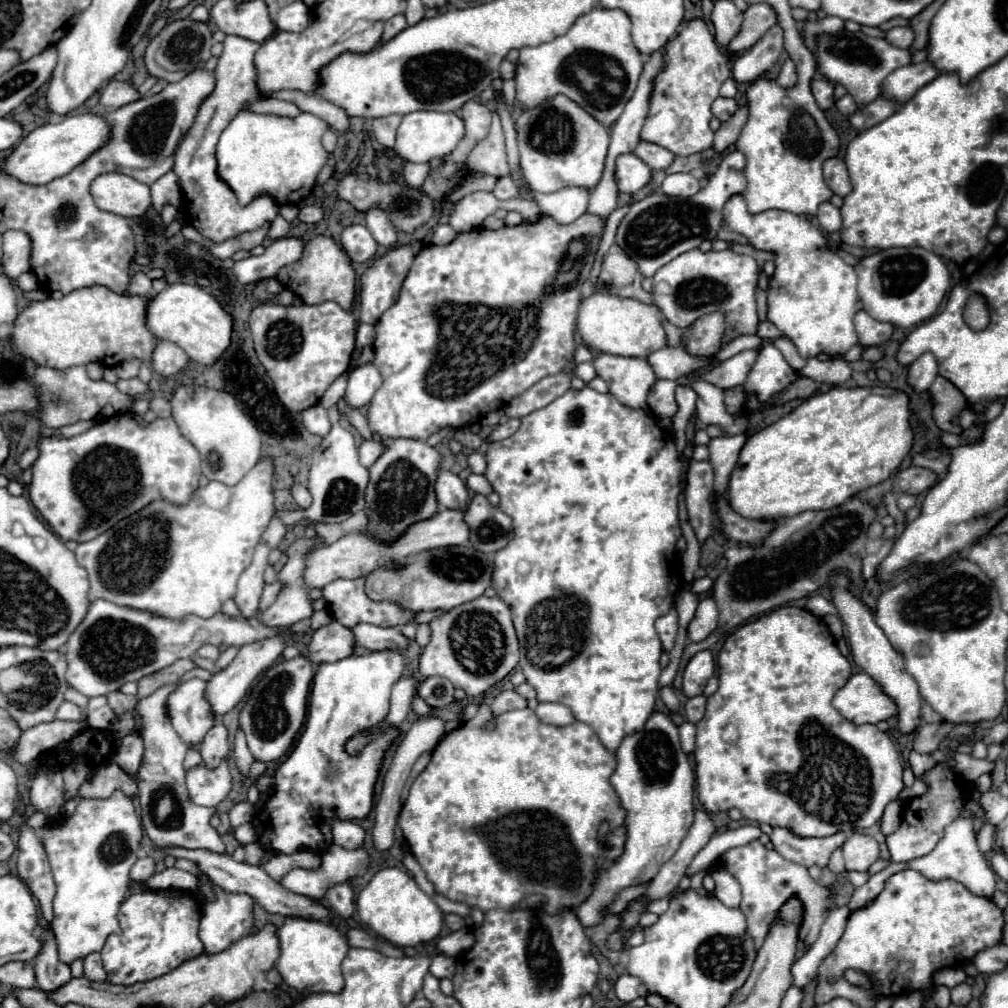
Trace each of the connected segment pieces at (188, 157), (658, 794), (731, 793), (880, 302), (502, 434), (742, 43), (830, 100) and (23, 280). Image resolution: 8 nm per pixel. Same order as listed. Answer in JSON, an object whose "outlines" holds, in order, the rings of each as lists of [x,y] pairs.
{"outlines":[[[[226,36],[224,52],[214,70],[216,88],[200,106],[192,128],[186,132],[186,136],[182,138],[176,150],[174,172],[182,182],[184,204],[186,204],[184,210],[188,222],[202,236],[214,242],[222,242],[250,230],[258,230],[266,222],[272,222],[278,216],[278,204],[270,196],[258,196],[248,206],[240,206],[234,192],[216,174],[216,144],[222,130],[242,110],[246,102],[260,98],[260,92],[256,88],[256,68],[254,68],[254,54],[258,52],[260,46],[262,44],[254,44],[252,40],[240,36]]],[[[654,712],[640,732],[626,736],[616,750],[616,760],[618,766],[610,784],[626,810],[626,844],[622,856],[610,868],[598,870],[590,900],[576,908],[582,926],[600,924],[620,890],[650,882],[660,866],[674,856],[694,822],[694,770],[680,748],[678,728],[666,714]]],[[[782,606],[782,608],[776,608],[768,614],[764,614],[762,618],[758,618],[754,622],[740,626],[736,632],[732,632],[726,638],[726,642],[720,650],[720,656],[718,656],[720,686],[718,686],[716,694],[712,694],[708,698],[706,716],[696,724],[698,734],[696,734],[696,750],[694,750],[694,769],[696,784],[698,784],[698,798],[704,806],[704,810],[726,812],[730,808],[738,808],[746,820],[782,826],[782,828],[792,830],[798,836],[832,836],[836,832],[850,832],[850,830],[858,832],[860,830],[860,818],[862,818],[862,828],[874,826],[880,820],[886,804],[892,800],[898,800],[898,794],[904,788],[902,764],[900,764],[900,756],[898,756],[898,752],[896,752],[896,748],[894,748],[894,744],[886,732],[880,732],[874,724],[856,726],[856,724],[848,722],[846,718],[842,718],[834,710],[834,706],[830,704],[836,690],[840,690],[846,684],[850,674],[852,674],[852,666],[840,654],[840,650],[834,642],[834,636],[830,634],[830,630],[826,630],[822,620],[816,618],[814,614],[810,614],[808,610],[802,610],[796,606]]],[[[924,248],[880,250],[876,254],[862,258],[862,262],[856,264],[854,268],[856,268],[856,274],[858,274],[858,296],[862,300],[864,310],[870,312],[870,316],[874,316],[876,320],[886,320],[888,324],[894,324],[894,326],[900,326],[900,328],[912,328],[912,326],[928,320],[930,316],[934,316],[934,312],[938,310],[944,294],[950,288],[950,274],[948,274],[946,264],[934,252],[928,252]]],[[[508,420],[506,424],[502,424],[502,426],[496,426],[490,434],[488,434],[488,442],[496,442],[496,440],[504,440],[504,438],[510,438],[516,430],[518,430],[518,426],[520,426],[520,420]]],[[[752,4],[746,12],[744,12],[744,22],[742,28],[738,32],[738,36],[734,36],[734,40],[730,40],[730,44],[726,46],[730,52],[746,52],[748,48],[752,48],[764,34],[766,30],[770,30],[776,24],[776,14],[768,4]]],[[[826,78],[812,80],[812,94],[822,110],[828,110],[834,104],[834,84]]],[[[34,272],[22,274],[16,282],[18,282],[18,286],[20,286],[24,292],[30,292],[30,290],[36,290],[36,288],[38,288],[38,278],[34,276]]]]}

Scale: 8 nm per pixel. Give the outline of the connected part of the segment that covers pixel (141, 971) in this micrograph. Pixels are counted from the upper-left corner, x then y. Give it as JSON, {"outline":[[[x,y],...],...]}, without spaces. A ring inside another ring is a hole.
{"outline":[[[146,890],[126,898],[118,912],[120,934],[112,934],[102,948],[102,962],[110,984],[132,986],[146,982],[166,972],[172,972],[182,962],[200,956],[204,946],[198,938],[200,906],[192,892],[182,890]]]}

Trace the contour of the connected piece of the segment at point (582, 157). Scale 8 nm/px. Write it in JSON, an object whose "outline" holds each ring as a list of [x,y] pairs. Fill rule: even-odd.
{"outline":[[[554,96],[548,104],[528,108],[516,120],[520,168],[526,184],[536,192],[584,186],[592,190],[602,176],[610,142],[608,128],[598,124],[584,108],[566,96]]]}

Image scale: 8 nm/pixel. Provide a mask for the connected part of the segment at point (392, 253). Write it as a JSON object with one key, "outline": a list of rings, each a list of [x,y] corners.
{"outline":[[[412,240],[404,246],[388,248],[384,256],[376,258],[372,262],[372,266],[366,268],[366,272],[360,278],[360,322],[376,324],[378,318],[382,316],[382,312],[386,312],[396,302],[400,286],[406,278],[406,272],[410,270],[410,264],[412,264],[414,256],[420,252],[420,248],[422,248],[420,240]]]}

